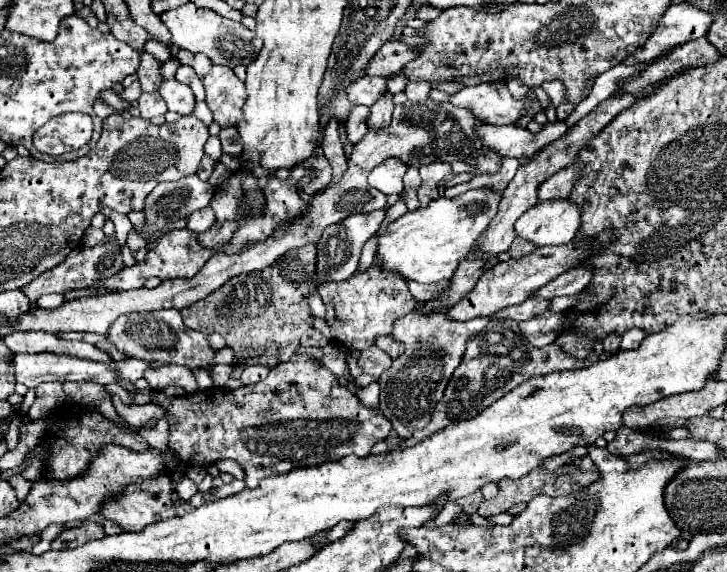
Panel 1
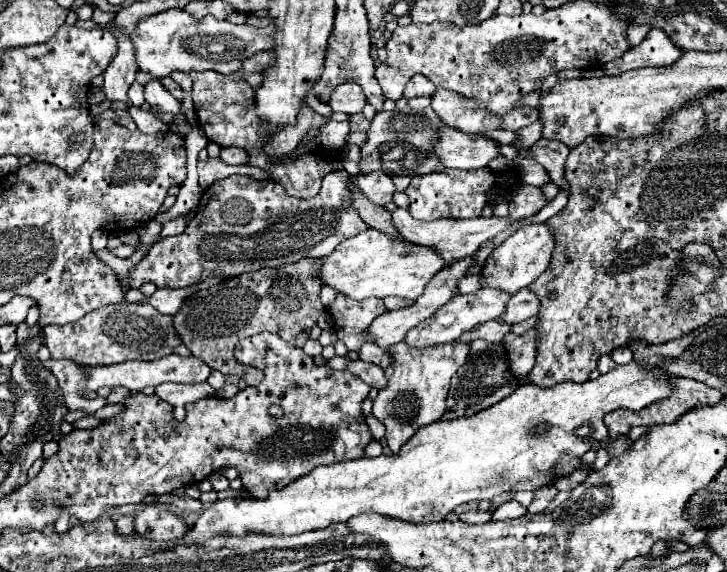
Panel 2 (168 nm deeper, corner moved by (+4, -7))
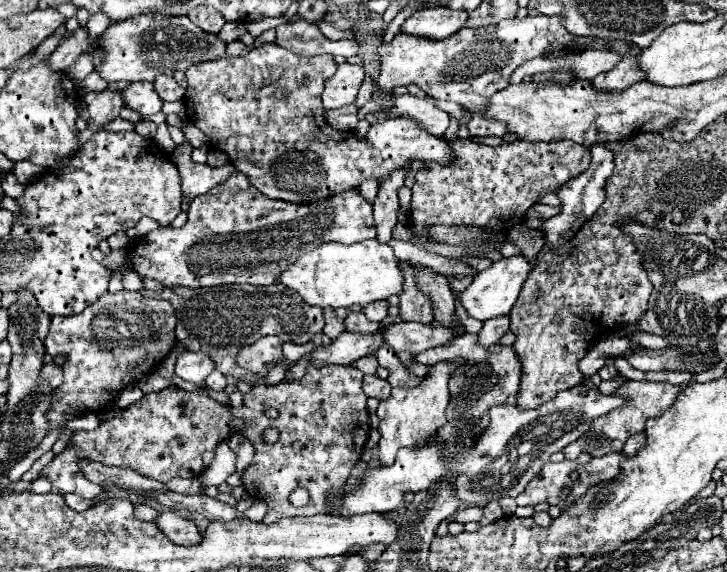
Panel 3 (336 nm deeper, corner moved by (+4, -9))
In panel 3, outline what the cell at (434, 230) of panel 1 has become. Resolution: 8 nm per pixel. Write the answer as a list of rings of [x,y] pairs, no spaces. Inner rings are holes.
[[[366,240],[358,244],[320,244],[312,252],[304,252],[300,260],[292,262],[278,280],[282,286],[300,294],[302,300],[318,308],[350,308],[366,306],[374,300],[386,300],[402,290],[402,274],[398,258],[388,244]]]

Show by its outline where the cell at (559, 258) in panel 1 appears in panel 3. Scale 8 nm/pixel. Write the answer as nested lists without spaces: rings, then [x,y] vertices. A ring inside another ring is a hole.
[[[394,322],[380,330],[380,336],[386,344],[390,344],[398,354],[410,352],[420,354],[428,348],[434,348],[438,344],[444,344],[452,340],[452,330],[444,328],[442,324],[434,322],[432,326],[416,324],[416,322]]]

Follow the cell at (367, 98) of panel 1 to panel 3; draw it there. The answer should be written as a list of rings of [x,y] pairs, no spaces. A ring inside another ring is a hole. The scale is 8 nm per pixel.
[[[338,64],[338,70],[332,78],[326,80],[322,92],[322,104],[326,110],[336,110],[356,100],[358,88],[364,80],[364,68],[352,64]]]

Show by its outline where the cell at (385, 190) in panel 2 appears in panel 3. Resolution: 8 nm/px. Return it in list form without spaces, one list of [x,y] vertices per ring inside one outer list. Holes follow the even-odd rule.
[[[236,172],[226,182],[220,182],[218,186],[214,186],[202,196],[196,196],[190,202],[188,222],[182,228],[170,228],[170,226],[156,228],[146,236],[138,238],[134,244],[130,244],[126,248],[126,262],[140,278],[152,278],[166,286],[202,288],[202,286],[220,286],[220,284],[234,284],[234,282],[268,286],[288,264],[300,258],[304,248],[314,250],[324,242],[352,244],[376,237],[373,206],[358,194],[358,190],[342,192],[332,198],[344,198],[344,202],[332,202],[330,198],[324,198],[312,204],[290,204],[282,200],[270,200],[252,184],[248,184],[248,178],[244,174]]]

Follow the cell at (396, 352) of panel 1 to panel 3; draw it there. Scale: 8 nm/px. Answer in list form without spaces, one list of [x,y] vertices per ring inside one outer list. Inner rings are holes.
[[[374,354],[364,356],[353,363],[353,366],[356,366],[356,368],[367,375],[376,374],[378,365],[377,358]]]

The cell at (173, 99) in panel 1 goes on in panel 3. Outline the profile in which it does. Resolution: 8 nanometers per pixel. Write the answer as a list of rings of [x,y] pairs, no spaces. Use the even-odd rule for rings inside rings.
[[[140,82],[140,84],[130,84],[128,88],[122,90],[122,100],[124,106],[136,110],[142,116],[150,116],[162,110],[162,100],[156,96],[154,86],[150,82]]]

